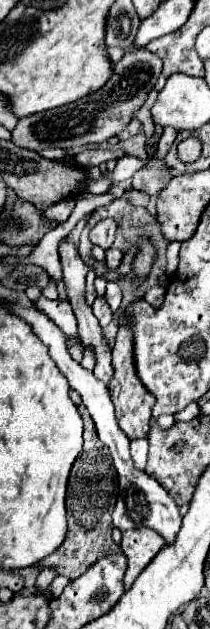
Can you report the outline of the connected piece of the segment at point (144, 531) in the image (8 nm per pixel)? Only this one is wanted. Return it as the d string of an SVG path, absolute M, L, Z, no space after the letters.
M136 528L136 530L124 532L120 548L128 558L128 570L126 570L126 576L124 576L124 588L130 590L134 580L138 578L138 574L164 548L164 540L160 540L160 536L156 536L156 532L152 532L150 528Z

